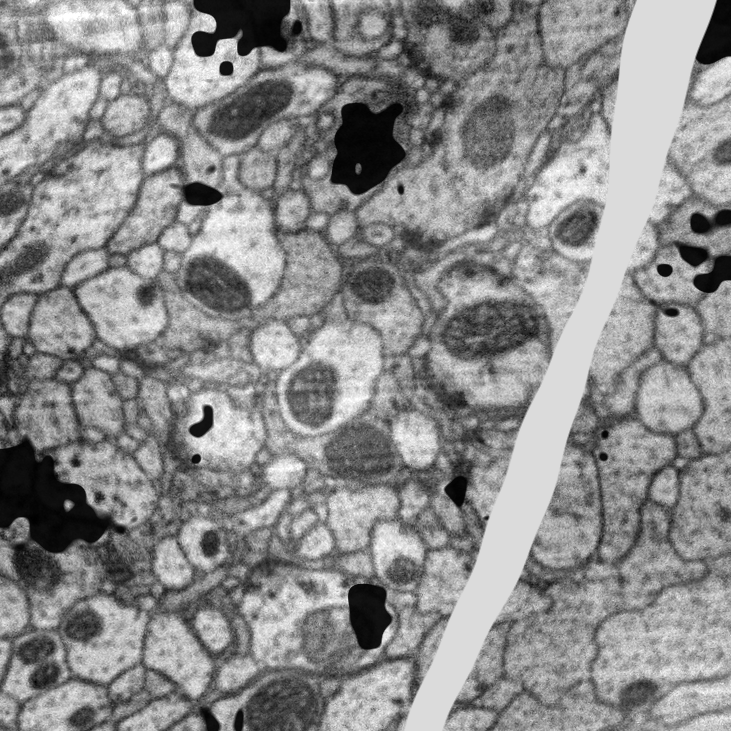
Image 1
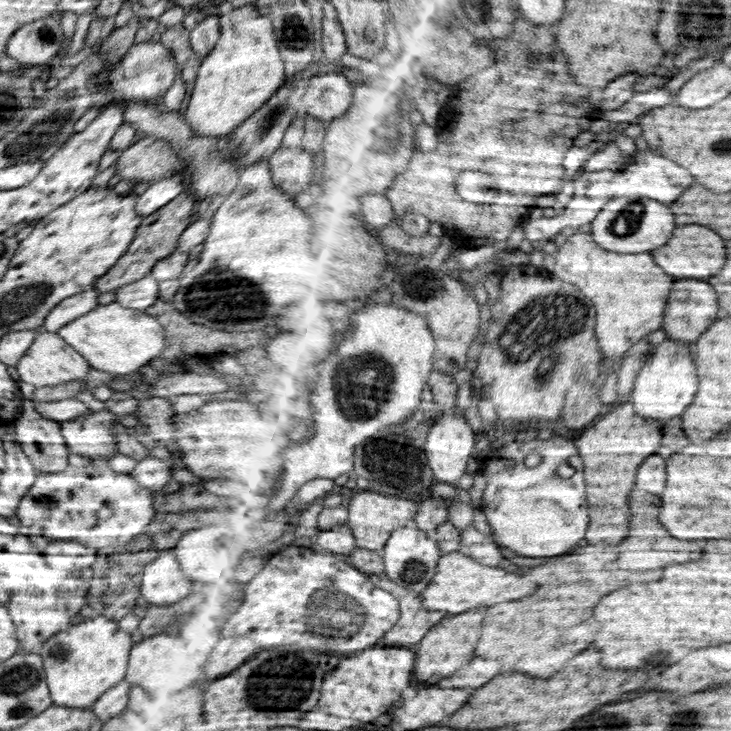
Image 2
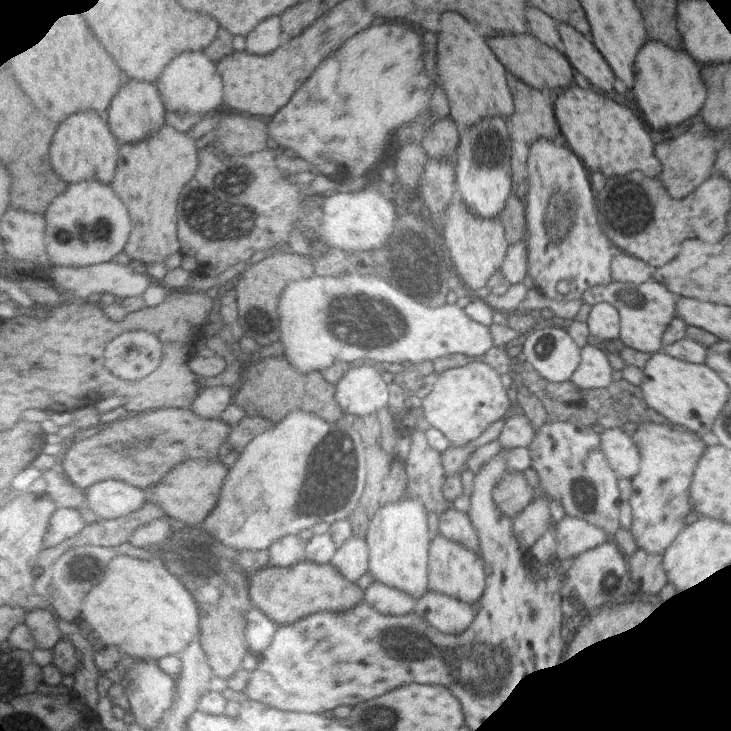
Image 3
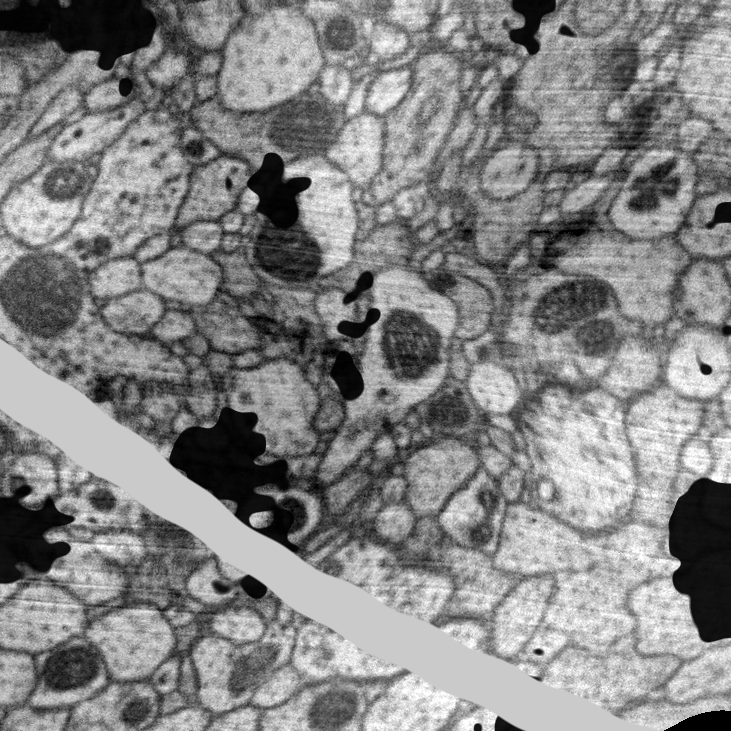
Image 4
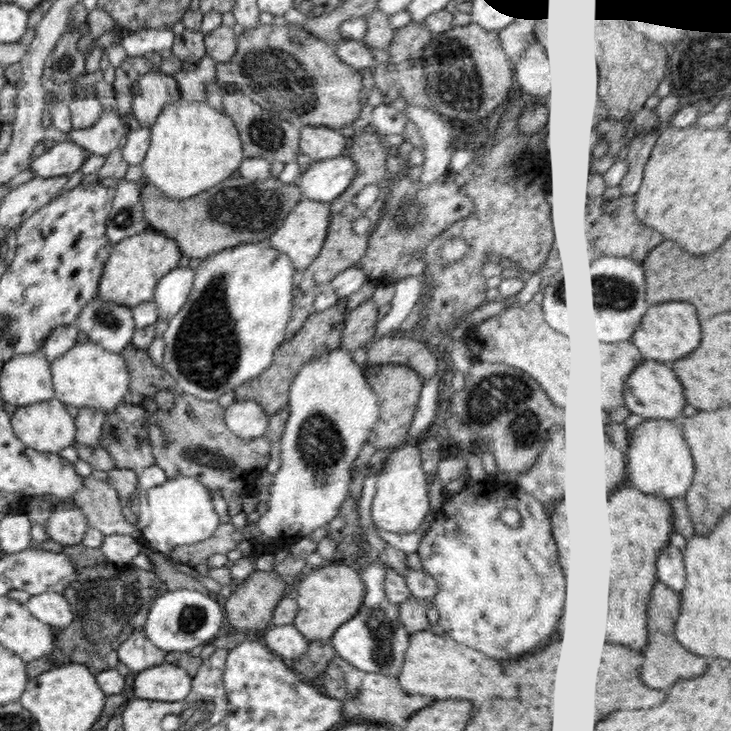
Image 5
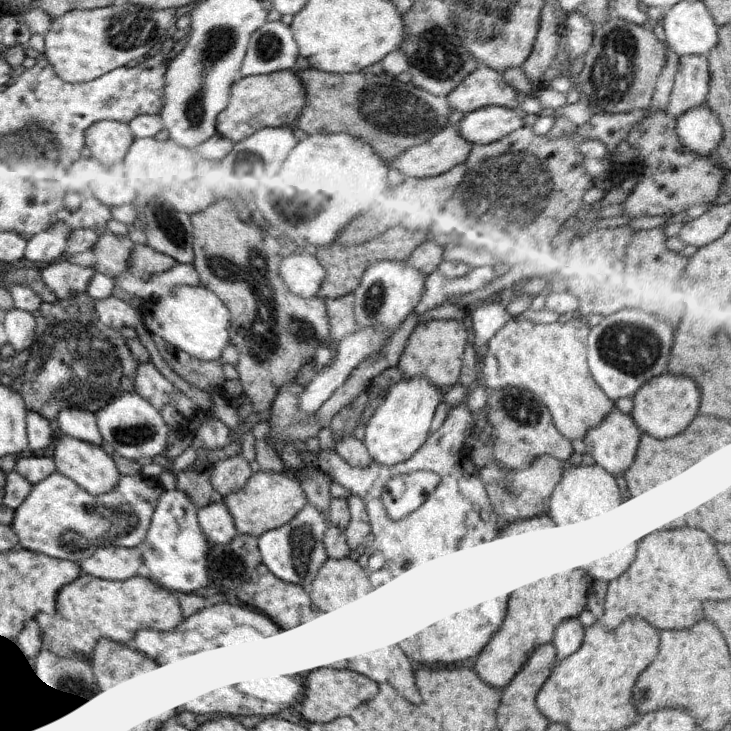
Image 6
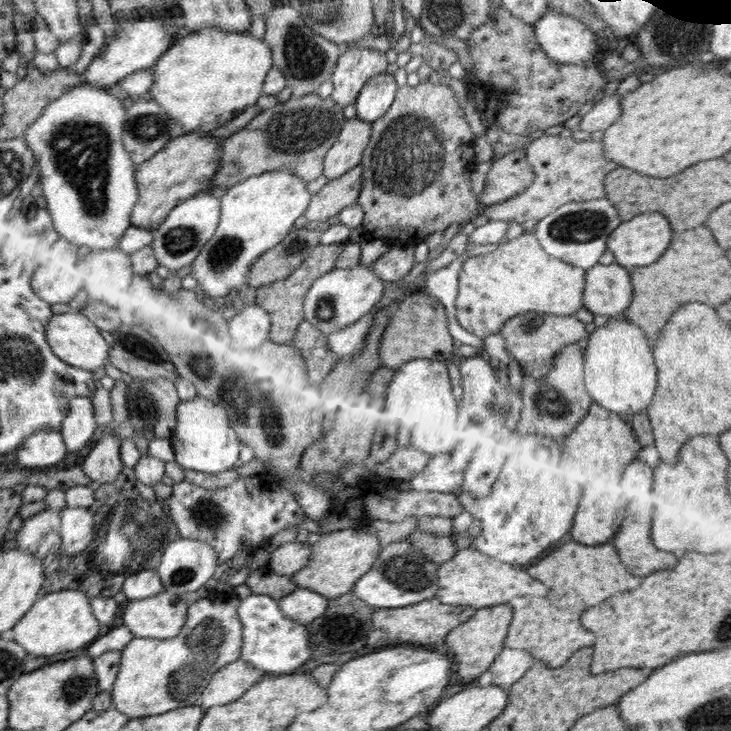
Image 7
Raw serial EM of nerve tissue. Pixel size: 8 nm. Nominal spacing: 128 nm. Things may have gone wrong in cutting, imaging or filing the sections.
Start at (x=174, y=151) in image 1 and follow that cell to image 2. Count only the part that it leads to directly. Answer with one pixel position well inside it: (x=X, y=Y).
(x=153, y=197)

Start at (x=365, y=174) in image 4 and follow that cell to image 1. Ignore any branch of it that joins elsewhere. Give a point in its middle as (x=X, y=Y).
(x=257, y=171)

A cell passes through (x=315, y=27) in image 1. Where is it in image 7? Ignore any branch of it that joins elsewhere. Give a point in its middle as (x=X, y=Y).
(x=353, y=69)

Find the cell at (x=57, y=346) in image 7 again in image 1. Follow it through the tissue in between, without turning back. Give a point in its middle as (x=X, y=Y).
(x=59, y=327)

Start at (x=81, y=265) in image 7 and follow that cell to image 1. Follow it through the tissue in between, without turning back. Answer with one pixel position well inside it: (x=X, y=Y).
(x=126, y=310)

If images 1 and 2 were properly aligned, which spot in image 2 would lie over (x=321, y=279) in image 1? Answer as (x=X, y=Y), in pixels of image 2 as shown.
(x=361, y=267)

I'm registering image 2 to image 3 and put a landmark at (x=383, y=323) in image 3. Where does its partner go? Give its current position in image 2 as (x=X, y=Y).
(x=365, y=395)

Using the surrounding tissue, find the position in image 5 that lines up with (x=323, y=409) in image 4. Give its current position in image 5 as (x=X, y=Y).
(x=227, y=529)

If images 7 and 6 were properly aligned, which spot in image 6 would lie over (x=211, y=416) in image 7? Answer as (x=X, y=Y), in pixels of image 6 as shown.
(x=201, y=304)

